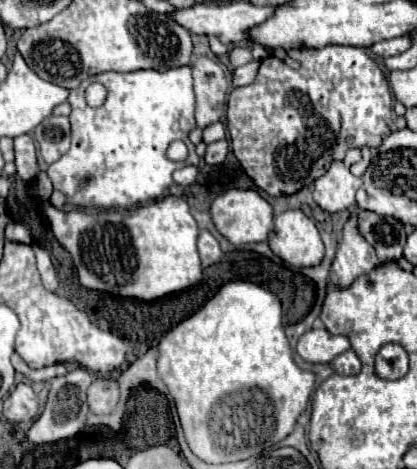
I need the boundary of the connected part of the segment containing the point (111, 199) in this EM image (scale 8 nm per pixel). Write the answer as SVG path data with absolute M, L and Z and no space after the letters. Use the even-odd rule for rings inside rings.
M175 68L169 72L157 70L137 70L137 72L105 72L89 76L81 82L77 90L69 92L67 98L71 106L71 148L57 162L47 168L47 176L53 188L63 192L67 204L75 208L131 208L135 204L159 198L171 186L171 174L183 166L197 166L199 156L195 154L195 144L191 144L189 134L195 128L195 94L191 68ZM101 82L107 88L107 100L99 108L91 108L85 102L85 90L89 84ZM173 140L183 140L189 146L189 158L185 162L171 162L165 152Z

